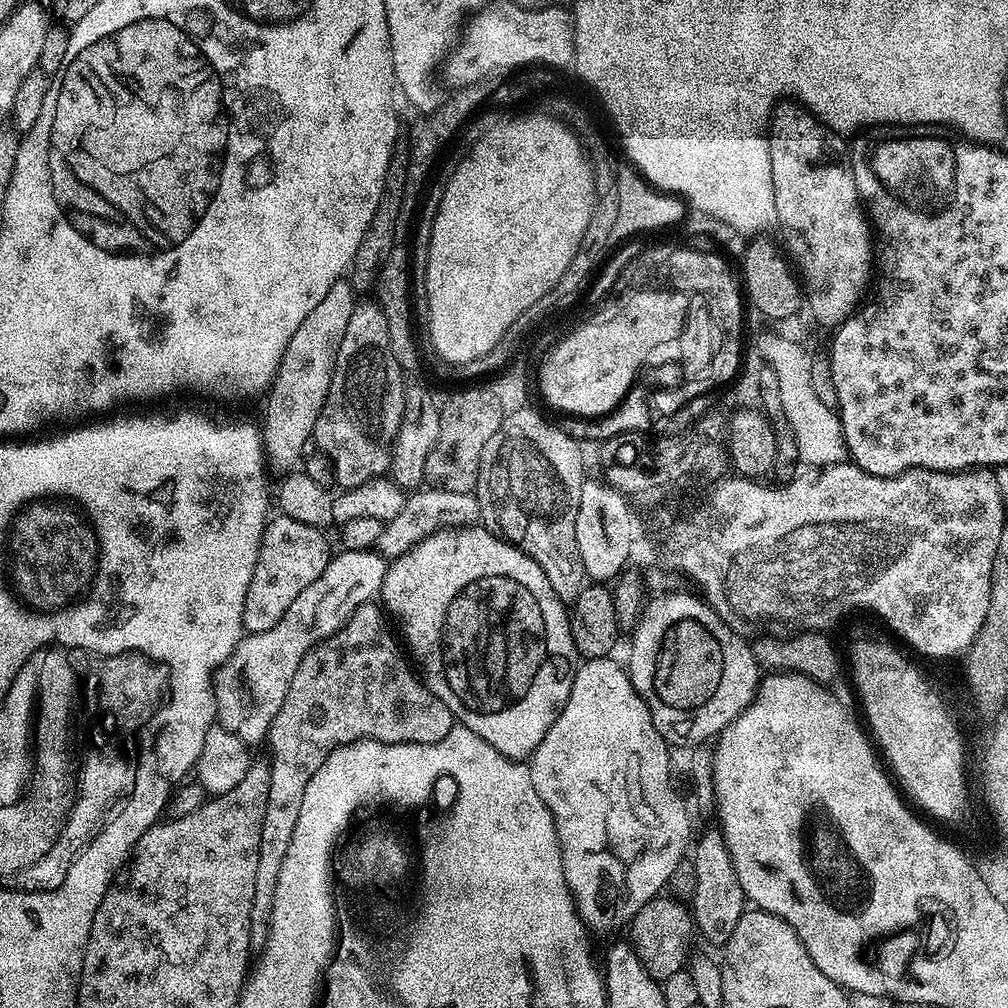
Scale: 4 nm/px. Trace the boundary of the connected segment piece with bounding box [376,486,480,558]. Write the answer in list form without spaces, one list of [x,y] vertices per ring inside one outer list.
[[[429,486],[421,487],[419,490],[413,491],[407,497],[402,506],[402,510],[398,510],[398,514],[394,514],[394,518],[386,521],[382,534],[378,538],[376,548],[381,556],[385,558],[395,558],[406,554],[418,542],[422,542],[426,538],[435,535],[436,532],[443,532],[445,529],[466,528],[477,523],[476,520],[480,516],[480,504],[475,499],[477,498],[471,492],[451,492],[442,486],[436,488],[428,488]]]

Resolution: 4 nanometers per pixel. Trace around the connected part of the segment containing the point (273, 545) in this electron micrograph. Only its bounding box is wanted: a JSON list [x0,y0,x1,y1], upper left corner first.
[242,514,330,634]

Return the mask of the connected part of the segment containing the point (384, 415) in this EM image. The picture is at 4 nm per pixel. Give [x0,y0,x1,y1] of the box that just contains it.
[315,303,406,489]

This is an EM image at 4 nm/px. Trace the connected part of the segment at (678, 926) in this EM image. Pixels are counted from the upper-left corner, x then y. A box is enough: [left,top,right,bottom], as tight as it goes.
[630,894,694,982]

